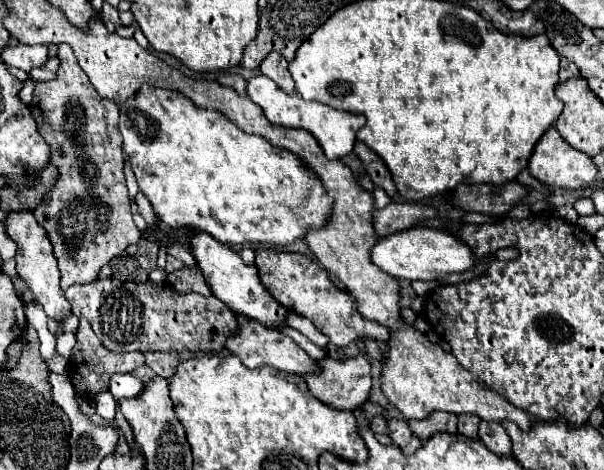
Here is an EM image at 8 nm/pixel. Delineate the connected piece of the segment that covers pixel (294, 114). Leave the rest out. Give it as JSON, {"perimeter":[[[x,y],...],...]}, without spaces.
{"perimeter":[[[256,75],[248,81],[248,97],[262,107],[266,119],[274,125],[282,125],[282,127],[300,127],[310,131],[316,141],[320,143],[324,155],[328,159],[342,159],[344,155],[352,153],[354,143],[356,143],[356,131],[366,123],[366,119],[362,119],[360,115],[348,113],[348,111],[338,111],[330,105],[322,105],[318,101],[304,101],[302,97],[298,97],[298,93],[288,95],[284,93],[272,79],[264,77],[264,75]]]}

